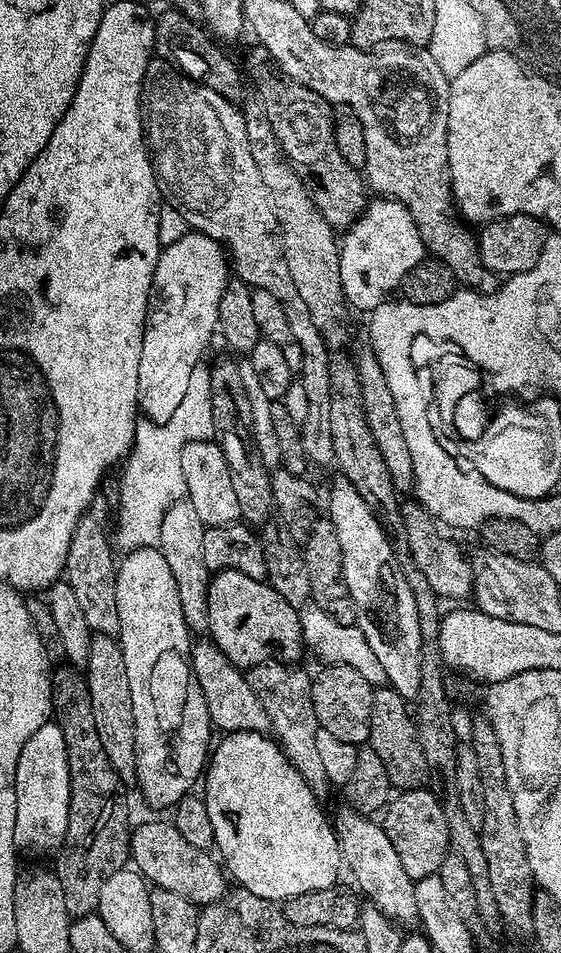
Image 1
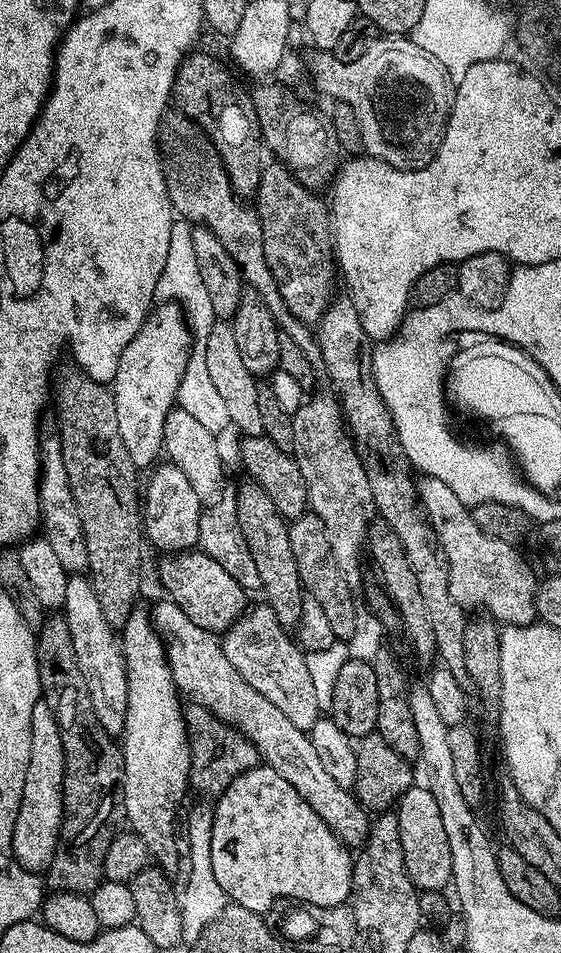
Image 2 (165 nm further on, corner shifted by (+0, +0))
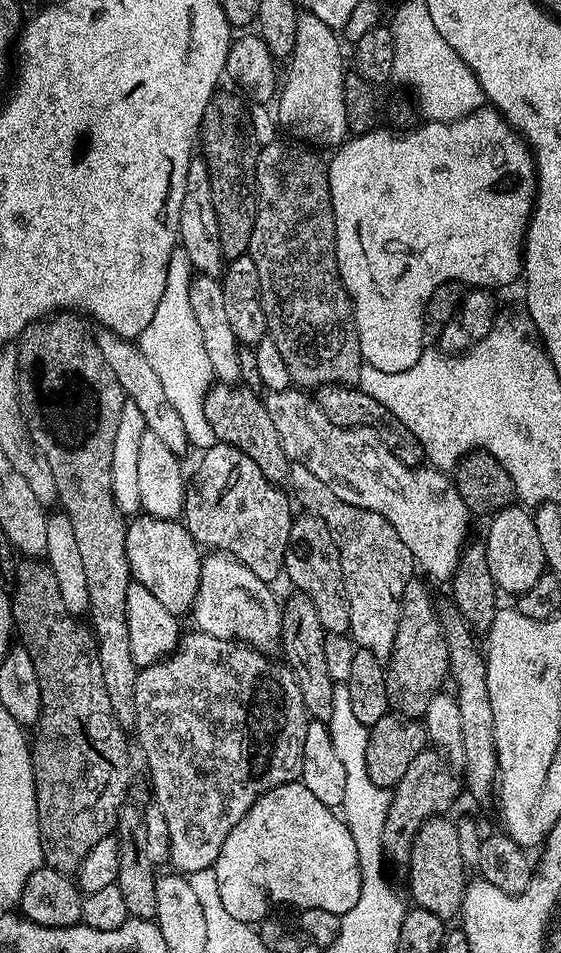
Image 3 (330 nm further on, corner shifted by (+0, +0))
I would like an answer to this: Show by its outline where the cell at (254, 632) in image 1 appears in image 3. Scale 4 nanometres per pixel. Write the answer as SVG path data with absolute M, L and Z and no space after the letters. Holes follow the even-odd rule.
M137 515L127 521L126 558L132 571L132 580L146 586L170 614L180 618L191 613L199 588L201 549L180 520Z

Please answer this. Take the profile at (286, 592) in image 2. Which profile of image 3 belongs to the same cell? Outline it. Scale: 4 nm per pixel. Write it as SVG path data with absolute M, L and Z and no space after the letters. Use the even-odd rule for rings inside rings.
M299 594L282 604L280 613L280 646L283 663L296 676L298 690L302 690L302 702L306 706L309 717L314 720L327 722L333 713L334 690L336 684L326 670L326 657L324 653L324 637L326 633L322 622L318 622L318 613L314 611L314 602L310 598Z

